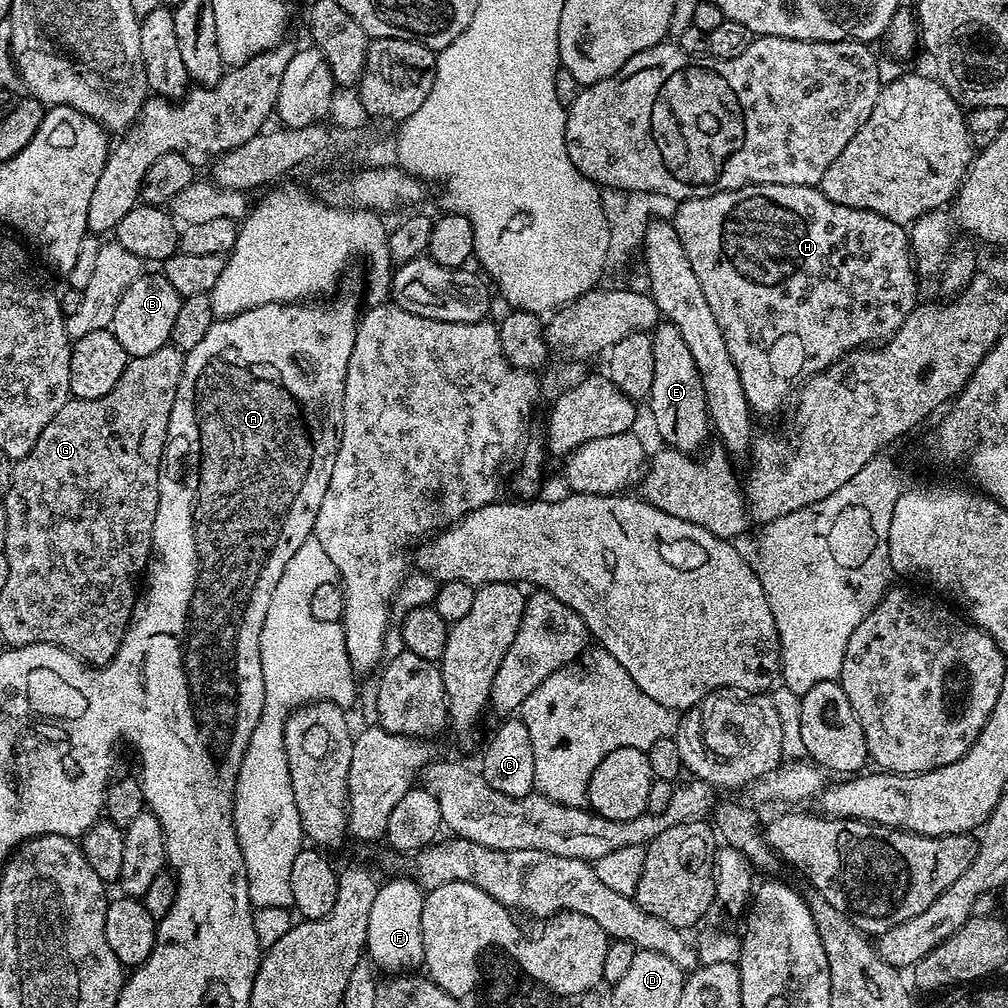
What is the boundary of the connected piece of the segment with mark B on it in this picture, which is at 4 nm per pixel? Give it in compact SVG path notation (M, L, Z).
M145 274L126 286L126 294L122 294L122 299L114 310L110 330L114 338L122 342L122 350L126 350L129 358L154 354L154 350L171 341L171 331L178 317L181 301L178 290L174 290L170 282L166 282L163 274Z

